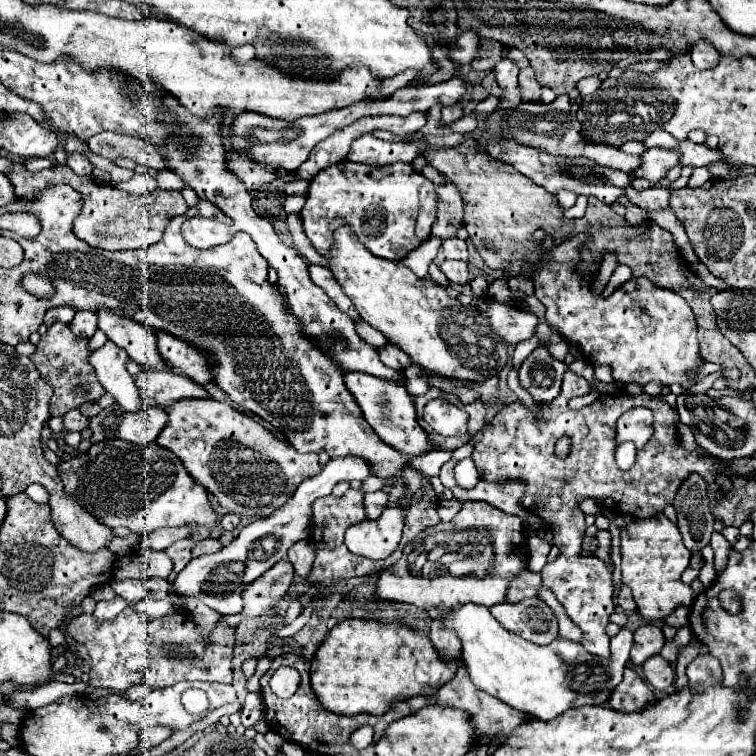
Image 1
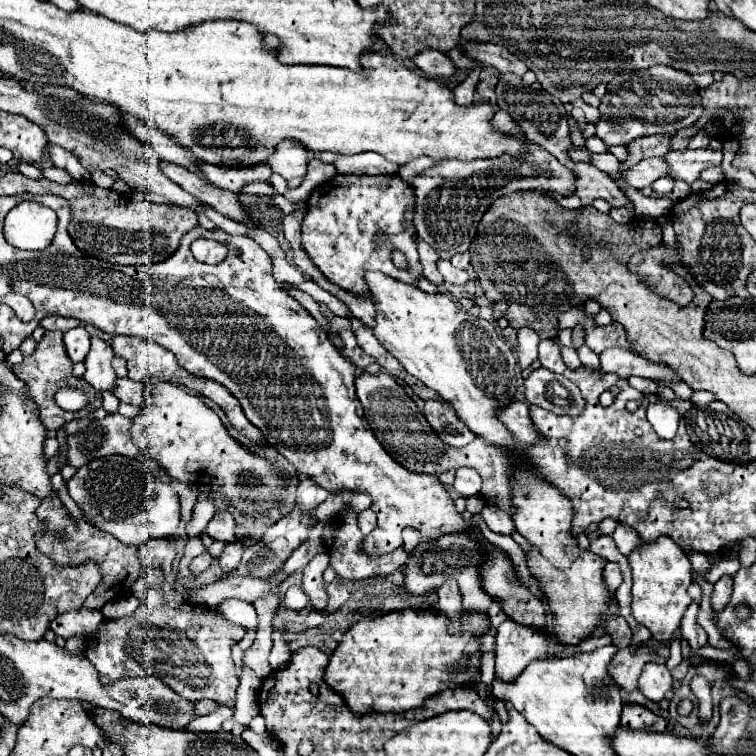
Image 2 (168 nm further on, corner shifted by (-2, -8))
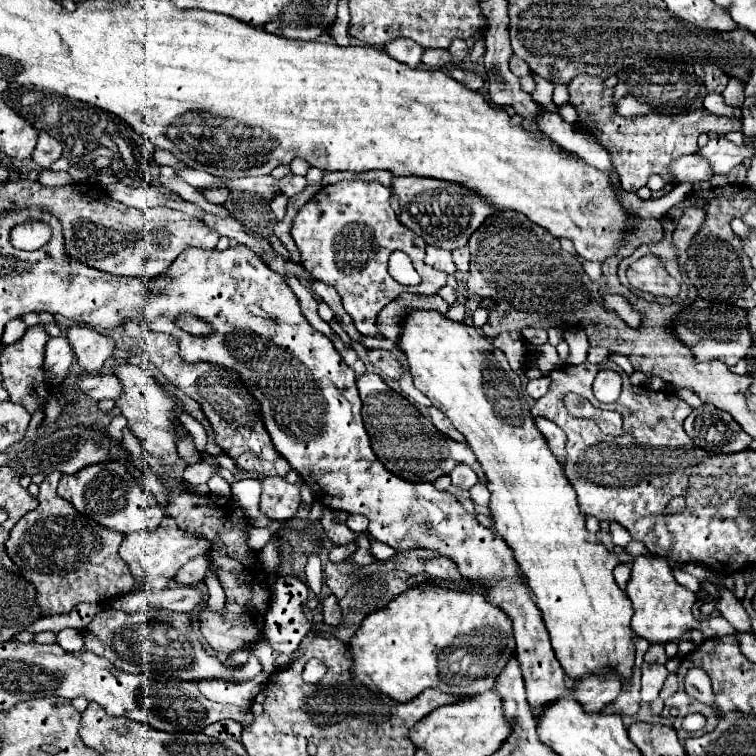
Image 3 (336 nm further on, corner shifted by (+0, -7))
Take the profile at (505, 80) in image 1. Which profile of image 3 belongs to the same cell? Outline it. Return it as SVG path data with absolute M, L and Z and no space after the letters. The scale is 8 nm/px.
M399 176L393 178L393 188L401 202L401 222L427 244L445 250L457 250L465 246L483 220L495 212L487 200L475 196L475 192L463 188L463 184L447 184L445 180L431 180L425 176Z

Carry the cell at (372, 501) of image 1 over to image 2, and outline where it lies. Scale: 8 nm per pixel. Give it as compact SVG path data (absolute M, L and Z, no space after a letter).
M371 509L361 511L357 519L359 519L359 529L361 529L363 535L369 535L377 527L377 517L375 517L375 513Z

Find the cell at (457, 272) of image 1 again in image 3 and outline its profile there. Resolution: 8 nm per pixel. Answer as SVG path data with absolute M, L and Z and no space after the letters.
M427 246L427 256L425 256L425 262L433 268L439 268L447 274L455 274L457 268L451 260L451 252L449 250L441 250L441 248L435 248L435 246Z

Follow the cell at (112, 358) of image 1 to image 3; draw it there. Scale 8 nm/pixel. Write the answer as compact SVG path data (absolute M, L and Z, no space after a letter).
M73 326L65 332L65 336L77 354L79 366L87 374L97 374L115 350L115 340L109 334L101 334L87 326Z

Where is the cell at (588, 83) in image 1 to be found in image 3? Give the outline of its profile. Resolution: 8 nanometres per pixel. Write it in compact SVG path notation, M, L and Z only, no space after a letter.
M577 76L569 84L569 94L571 104L577 110L578 125L593 134L611 152L611 162L619 172L621 186L629 192L635 192L641 186L645 186L651 174L659 174L663 176L663 180L671 182L671 178L667 176L667 164L679 156L697 152L697 136L701 132L725 134L731 130L741 130L741 120L719 118L709 114L707 110L695 110L691 114L681 116L649 114L643 118L621 118L617 116L613 106L613 90L603 88L603 80L595 76Z

